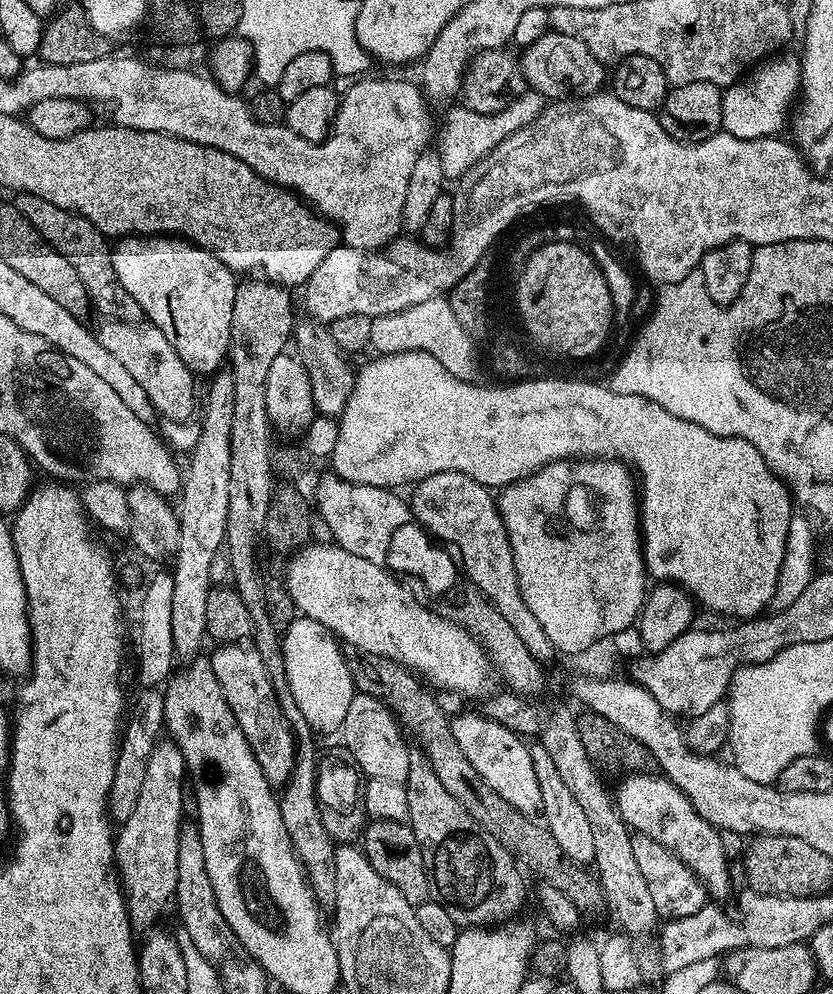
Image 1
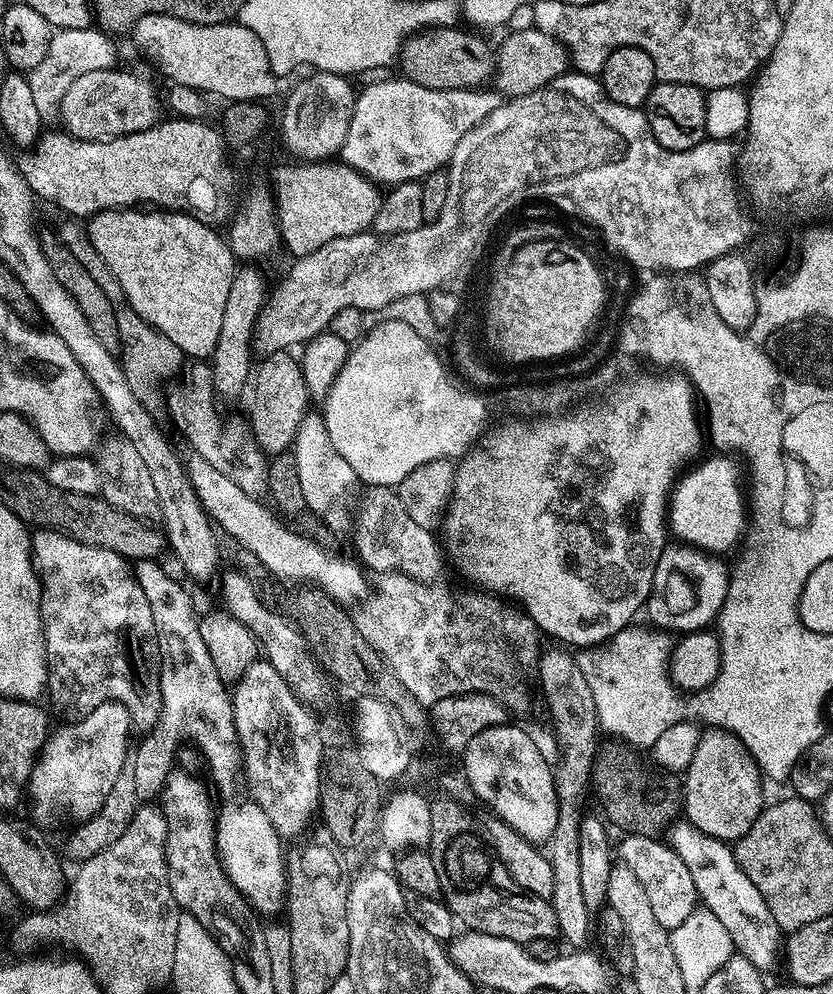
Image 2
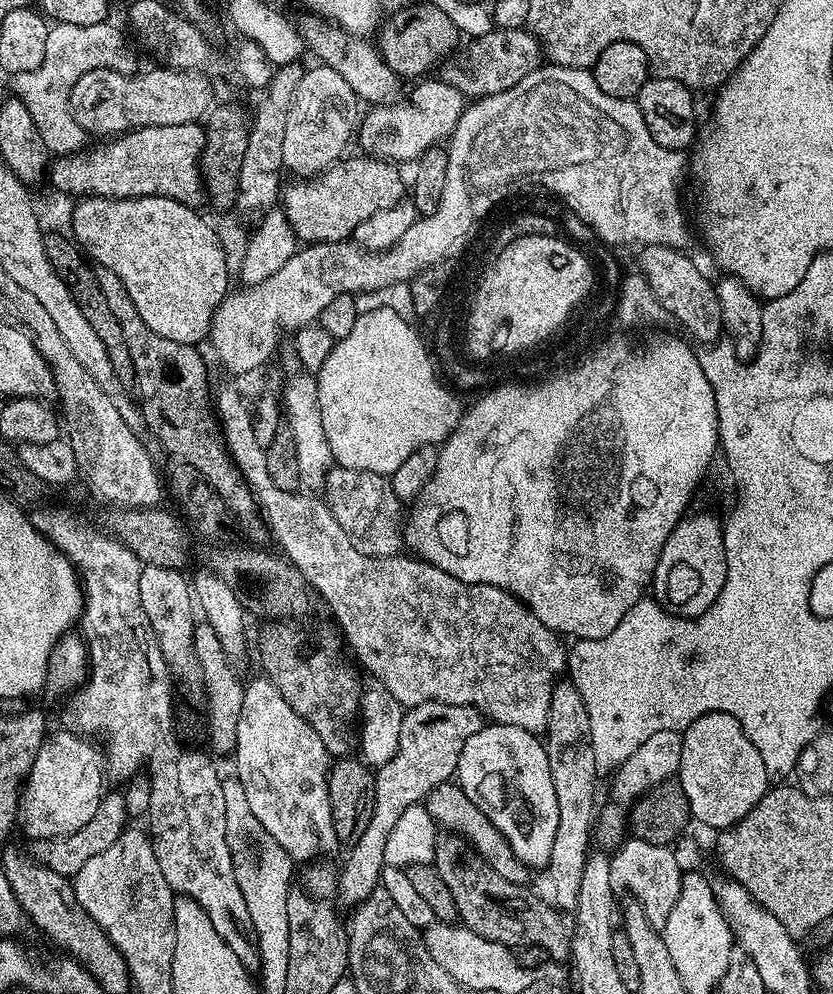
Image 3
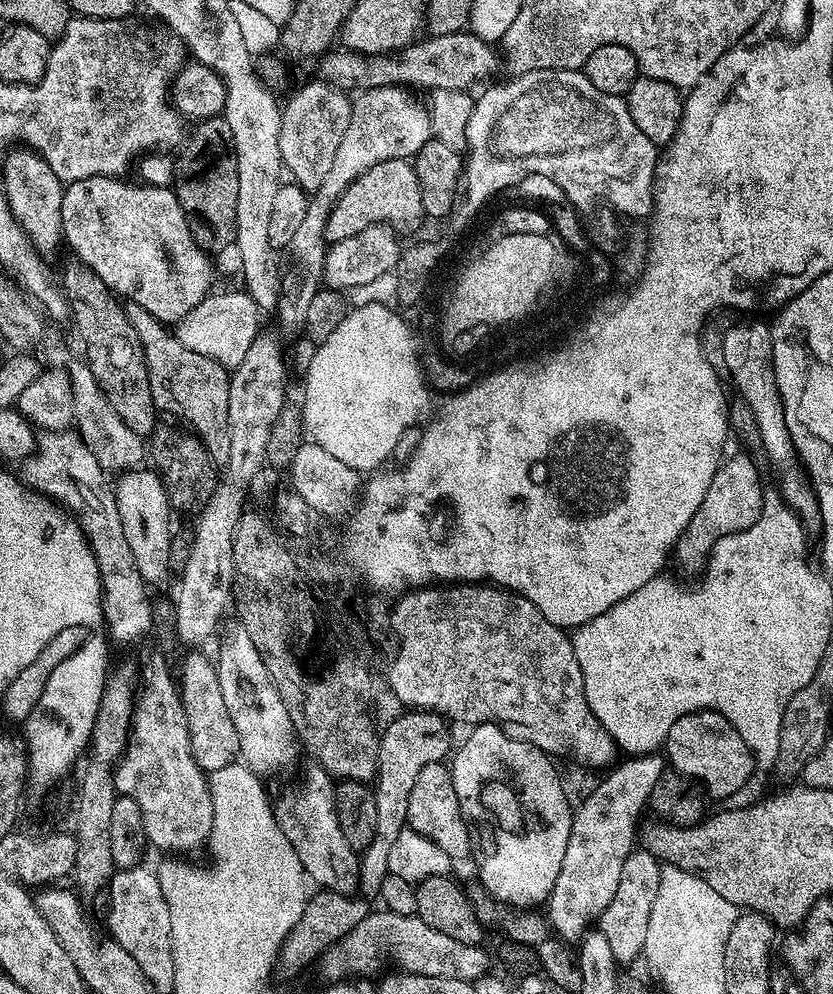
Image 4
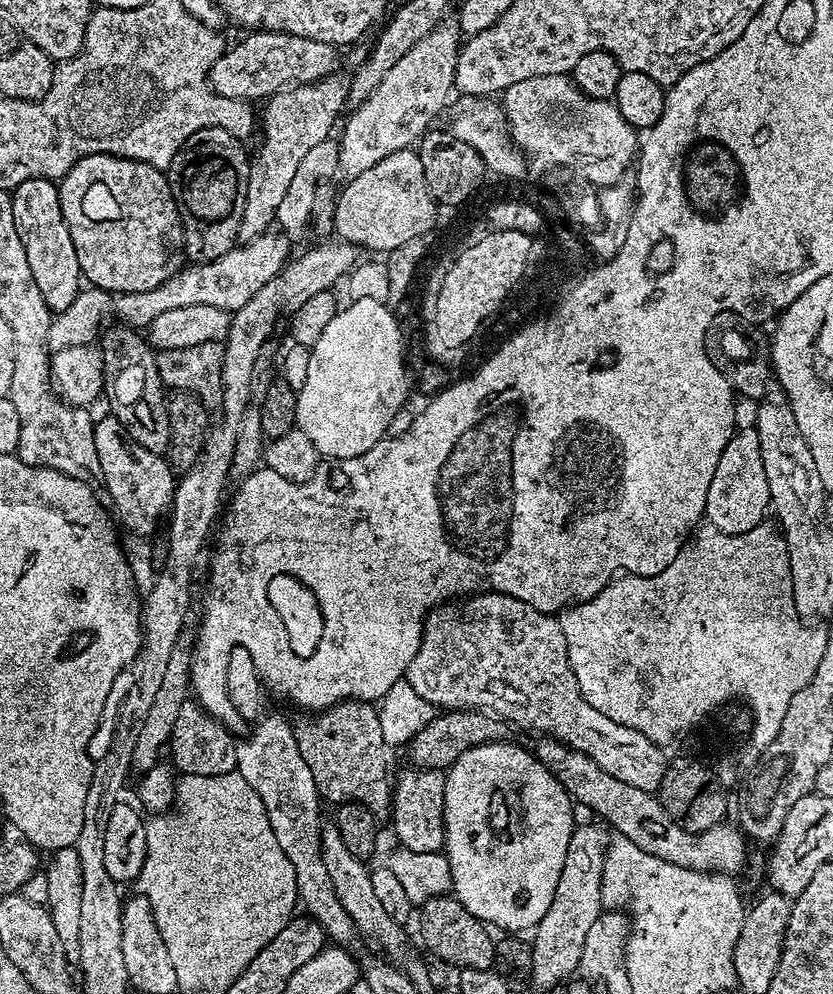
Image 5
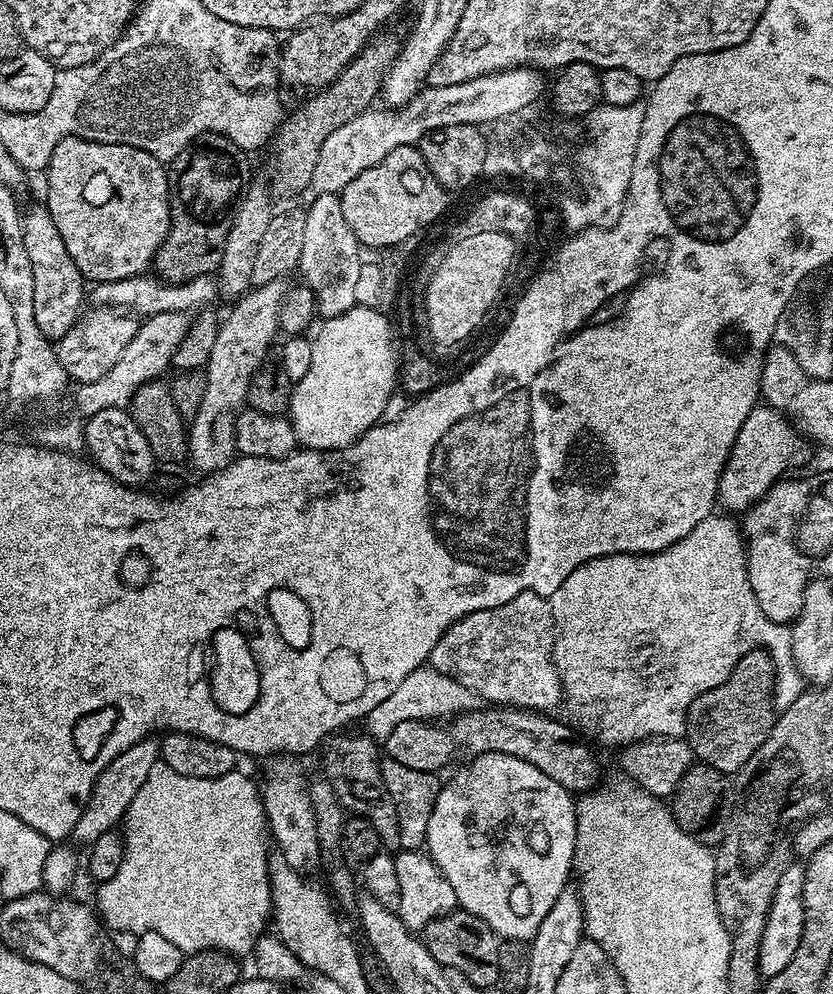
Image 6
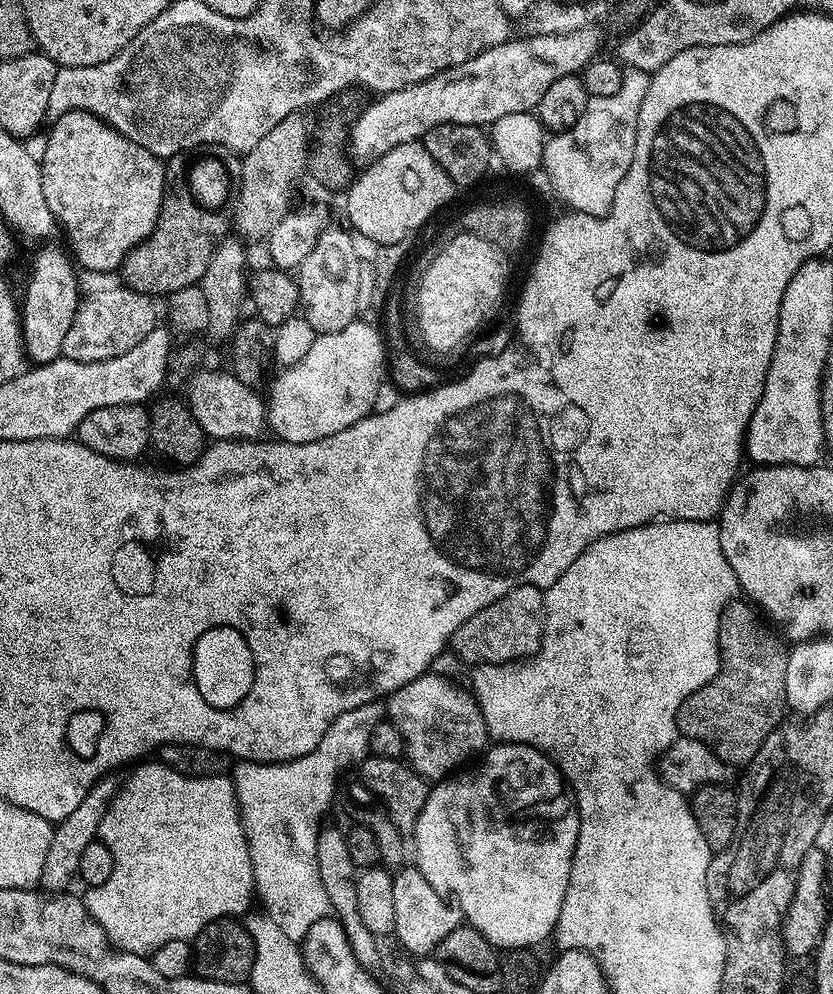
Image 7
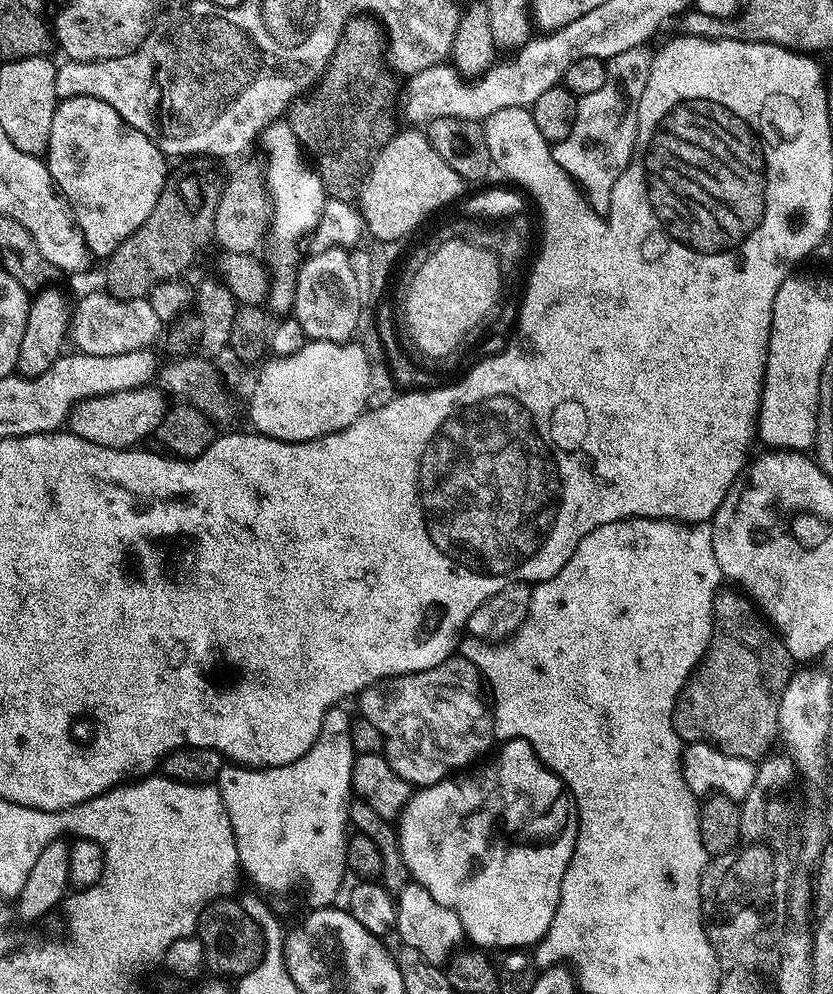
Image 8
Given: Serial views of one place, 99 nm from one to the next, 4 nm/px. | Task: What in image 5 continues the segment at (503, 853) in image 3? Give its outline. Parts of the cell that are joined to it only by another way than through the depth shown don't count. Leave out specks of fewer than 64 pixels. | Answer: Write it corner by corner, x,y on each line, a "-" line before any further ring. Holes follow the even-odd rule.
408,766
408,769
401,774
400,777
395,777
394,787
392,789
392,810
390,813
390,821
392,820
392,832
396,835
395,843
399,847
405,848
406,850
414,850
421,854
430,854
431,852
439,852
444,847
444,778
445,773
443,771
434,768
418,768
415,766

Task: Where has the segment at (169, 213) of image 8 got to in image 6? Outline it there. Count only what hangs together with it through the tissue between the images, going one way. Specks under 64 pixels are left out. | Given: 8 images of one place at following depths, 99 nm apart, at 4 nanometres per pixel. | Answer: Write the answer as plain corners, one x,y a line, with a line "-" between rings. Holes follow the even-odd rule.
178,170
168,172
169,189
176,190
171,193
172,221
168,227
166,238
162,242
154,261
154,272
161,281
167,284
180,284
198,279
200,276
211,277
217,271
222,262
222,250
226,246
226,234
230,234
232,223
226,218
216,218
210,228
210,222
196,212
192,206
186,204
186,198
182,198
182,174

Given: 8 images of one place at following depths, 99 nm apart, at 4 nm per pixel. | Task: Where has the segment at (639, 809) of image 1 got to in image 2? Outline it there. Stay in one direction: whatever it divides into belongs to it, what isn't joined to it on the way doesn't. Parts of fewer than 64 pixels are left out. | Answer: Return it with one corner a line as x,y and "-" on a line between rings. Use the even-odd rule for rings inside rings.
672,822
667,825
666,843
669,848
676,851
678,858
682,858
682,862
686,862
686,870
690,870
690,878
694,878
699,903
708,908
710,914
714,914
714,918
722,922
722,926
726,926
726,931
732,939
732,947
739,955
746,957
756,968
767,970
775,960
777,963
781,955
782,933
774,914
770,914
766,906
766,898
762,898
762,894
758,894
758,886
754,886
750,878
746,878
742,866
736,860
735,851
725,841
714,838
710,834
702,834
702,830
698,830
693,824
676,823

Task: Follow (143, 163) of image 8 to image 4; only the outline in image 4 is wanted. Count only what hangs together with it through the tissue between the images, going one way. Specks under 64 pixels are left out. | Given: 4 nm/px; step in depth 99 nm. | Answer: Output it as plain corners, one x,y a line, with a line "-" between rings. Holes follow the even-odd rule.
95,176
65,187
64,244
72,247
71,255
86,262
117,297
142,306
161,324
175,326
213,291
213,257
190,234
186,214
171,187
126,184
123,180

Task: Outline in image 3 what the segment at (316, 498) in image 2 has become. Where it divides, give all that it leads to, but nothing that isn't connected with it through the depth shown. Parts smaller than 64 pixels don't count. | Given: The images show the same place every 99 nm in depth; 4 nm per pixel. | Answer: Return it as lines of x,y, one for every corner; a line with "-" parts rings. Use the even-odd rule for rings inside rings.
294,350
283,352
281,351
278,356
278,361
280,360
281,366
284,367
282,412
286,417
286,427
290,429
294,438
294,450
298,450
300,483
305,489
320,490
325,487
328,472
334,467
334,461
330,442
326,442
326,430
322,427
322,406
318,406
316,377
304,368

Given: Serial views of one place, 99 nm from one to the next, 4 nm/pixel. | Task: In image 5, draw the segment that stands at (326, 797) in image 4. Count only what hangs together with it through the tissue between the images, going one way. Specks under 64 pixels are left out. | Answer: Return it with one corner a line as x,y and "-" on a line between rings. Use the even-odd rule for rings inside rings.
334,826
323,829
320,845
326,862
326,871
330,873
330,882
334,882
334,892
338,894
338,900
345,907
346,914
350,914
357,929
369,941
377,940
386,951
398,951
404,944
405,929
398,922
394,922
394,918
390,918
390,914
386,914
386,909
382,907
374,886
370,882
369,865
365,861
354,858
354,854
346,850
346,845
342,843
342,834
338,834

